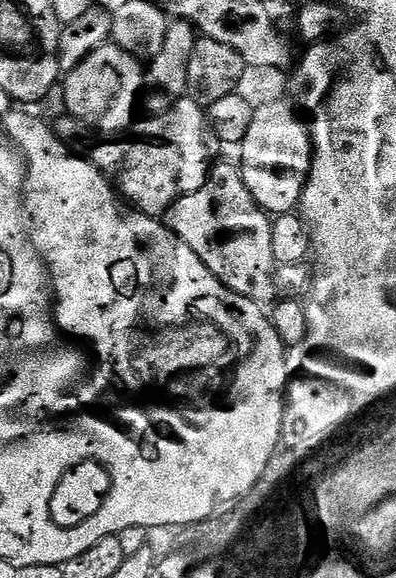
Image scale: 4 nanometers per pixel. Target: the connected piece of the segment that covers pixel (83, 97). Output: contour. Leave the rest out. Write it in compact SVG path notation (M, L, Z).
M99 46L77 68L66 71L61 90L62 86L66 113L102 133L117 134L136 121L135 105L140 105L145 90L145 66L119 46Z

